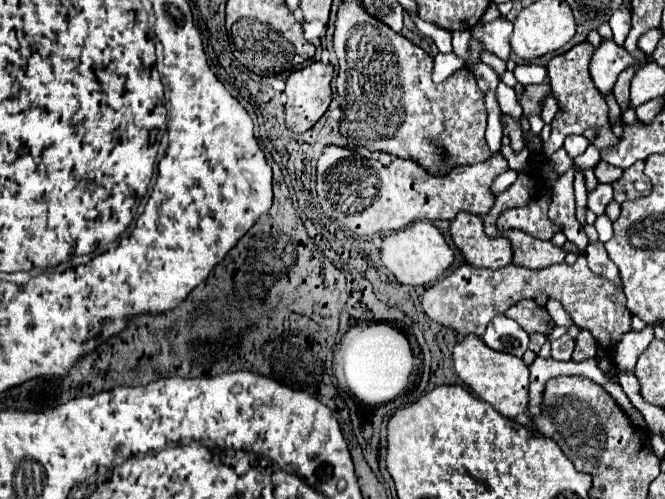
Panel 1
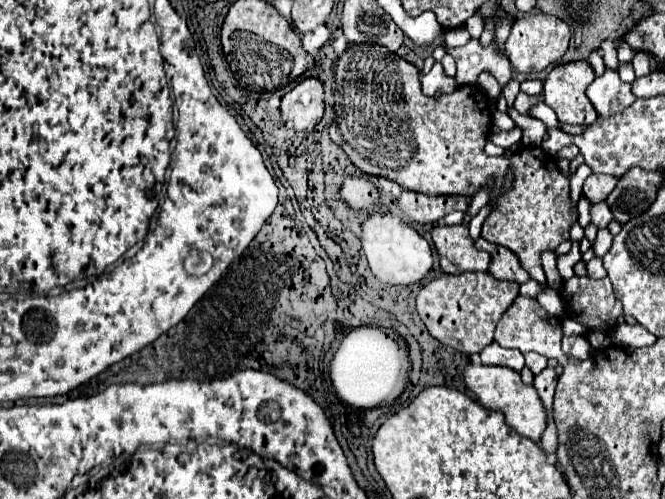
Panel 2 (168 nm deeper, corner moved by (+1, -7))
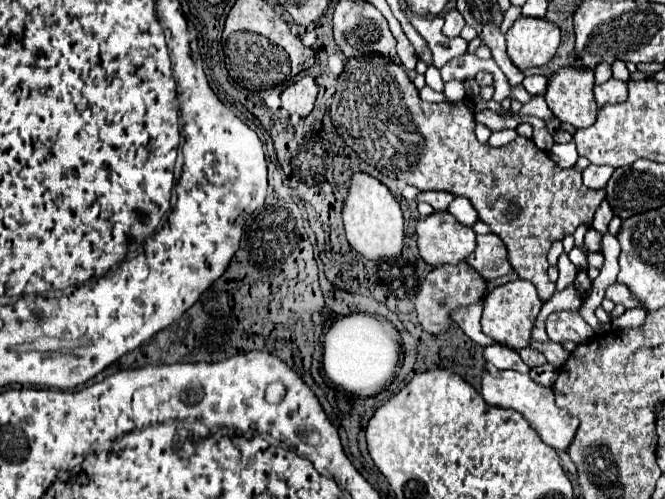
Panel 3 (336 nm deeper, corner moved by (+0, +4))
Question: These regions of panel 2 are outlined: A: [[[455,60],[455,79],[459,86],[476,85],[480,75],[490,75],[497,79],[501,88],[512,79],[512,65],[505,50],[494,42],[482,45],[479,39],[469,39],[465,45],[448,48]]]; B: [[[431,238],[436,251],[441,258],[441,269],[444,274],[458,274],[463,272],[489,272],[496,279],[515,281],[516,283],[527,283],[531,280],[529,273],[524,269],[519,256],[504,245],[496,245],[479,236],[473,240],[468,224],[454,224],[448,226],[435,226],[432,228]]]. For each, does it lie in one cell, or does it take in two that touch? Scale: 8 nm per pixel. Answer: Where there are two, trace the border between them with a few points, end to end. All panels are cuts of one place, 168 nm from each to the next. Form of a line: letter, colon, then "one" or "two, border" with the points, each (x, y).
A: one
B: two, border (474, 240), (473, 244), (477, 248), (485, 250), (492, 257), (488, 271)

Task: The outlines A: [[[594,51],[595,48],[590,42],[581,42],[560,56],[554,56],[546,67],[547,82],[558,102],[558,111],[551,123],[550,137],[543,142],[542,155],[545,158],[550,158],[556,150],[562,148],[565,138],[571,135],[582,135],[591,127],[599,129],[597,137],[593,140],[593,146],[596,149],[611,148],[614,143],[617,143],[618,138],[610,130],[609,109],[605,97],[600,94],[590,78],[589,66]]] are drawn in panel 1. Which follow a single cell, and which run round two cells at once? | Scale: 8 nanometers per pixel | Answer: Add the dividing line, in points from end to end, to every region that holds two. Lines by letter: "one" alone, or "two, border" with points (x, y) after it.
A: one

